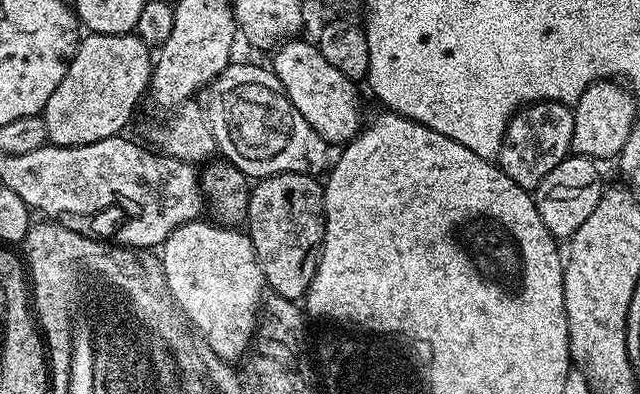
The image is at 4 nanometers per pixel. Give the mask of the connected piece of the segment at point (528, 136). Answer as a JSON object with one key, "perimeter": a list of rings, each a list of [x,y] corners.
{"perimeter":[[[538,101],[523,106],[509,121],[496,163],[517,186],[533,191],[571,152],[573,108],[558,101]]]}

